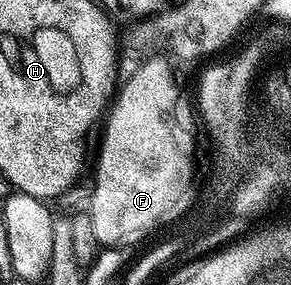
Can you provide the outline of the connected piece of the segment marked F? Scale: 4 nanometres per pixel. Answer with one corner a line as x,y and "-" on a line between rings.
151,62
138,72
134,79
129,79
117,89
116,99
111,103
108,109
108,115
105,117
104,125
106,129
102,132
102,149
98,152
98,173
92,178
92,184
97,189
97,196
94,199
94,208
89,212
92,230
98,240
110,241
115,243
126,243
129,240
137,239
142,235
145,228
150,228
154,220
166,220
166,216
174,216
174,212
181,212
186,208
186,203
190,200
190,180
192,177
192,158
194,157
196,136
193,131
188,135
182,136
178,128
174,128
174,120
170,120
170,100
174,100
174,84
171,84
167,66
161,62

